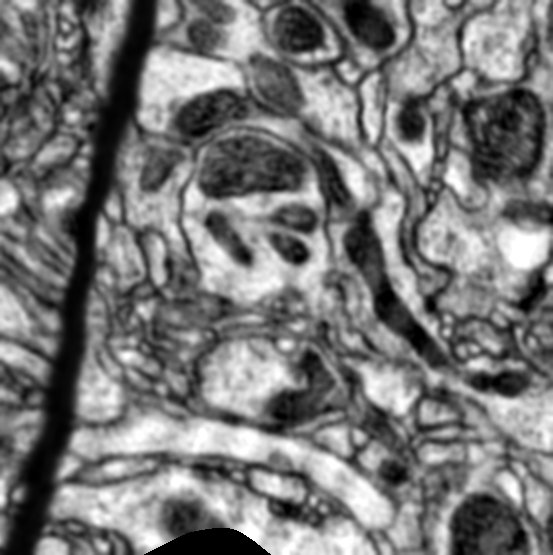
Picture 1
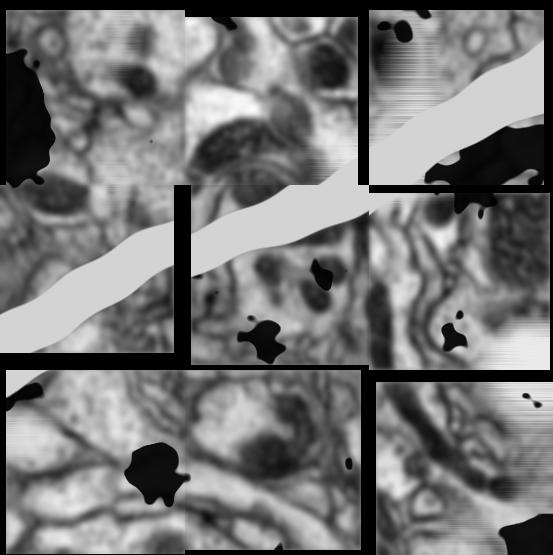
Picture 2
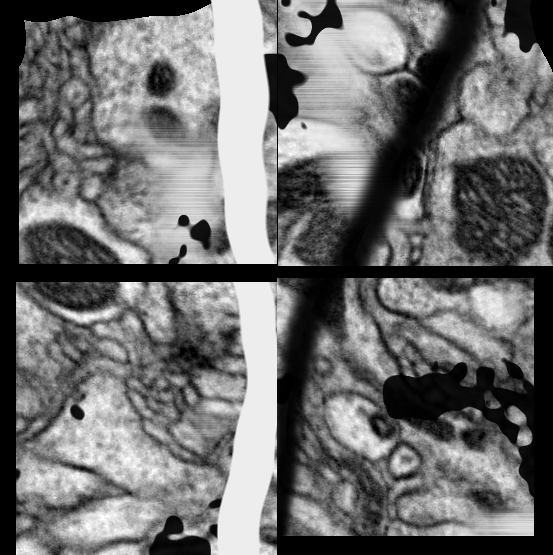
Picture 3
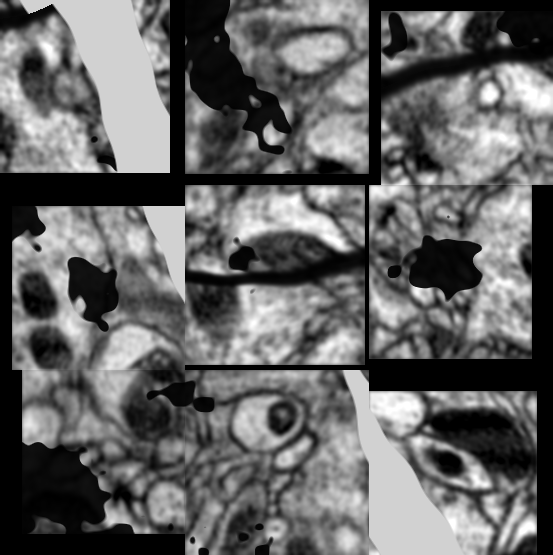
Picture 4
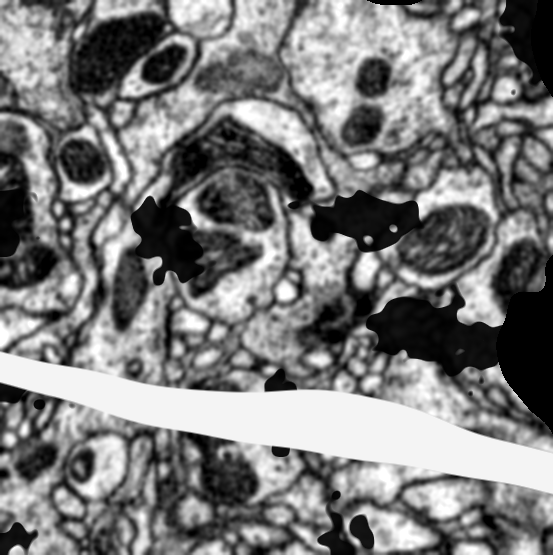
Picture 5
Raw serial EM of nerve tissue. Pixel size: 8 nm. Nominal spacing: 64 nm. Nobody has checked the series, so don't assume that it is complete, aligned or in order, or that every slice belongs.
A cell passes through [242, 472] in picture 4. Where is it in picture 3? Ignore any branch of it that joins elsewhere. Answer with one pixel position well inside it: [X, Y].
[345, 494]

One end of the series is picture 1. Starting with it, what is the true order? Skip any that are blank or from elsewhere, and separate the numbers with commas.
1, 2, 3, 5, 4

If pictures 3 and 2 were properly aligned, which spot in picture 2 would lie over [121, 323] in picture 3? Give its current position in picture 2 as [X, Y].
[82, 229]

